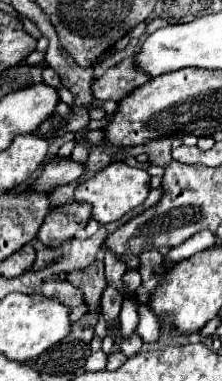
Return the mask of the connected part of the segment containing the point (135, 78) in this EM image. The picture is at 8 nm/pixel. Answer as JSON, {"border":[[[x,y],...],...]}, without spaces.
{"border":[[[131,57],[123,59],[119,65],[107,69],[103,77],[93,81],[91,91],[93,91],[95,99],[121,101],[131,91],[135,91],[137,87],[141,87],[143,83],[149,81],[149,77],[145,77],[143,73],[137,73],[137,69],[133,69],[133,65],[129,65],[129,61],[131,61]]]}

